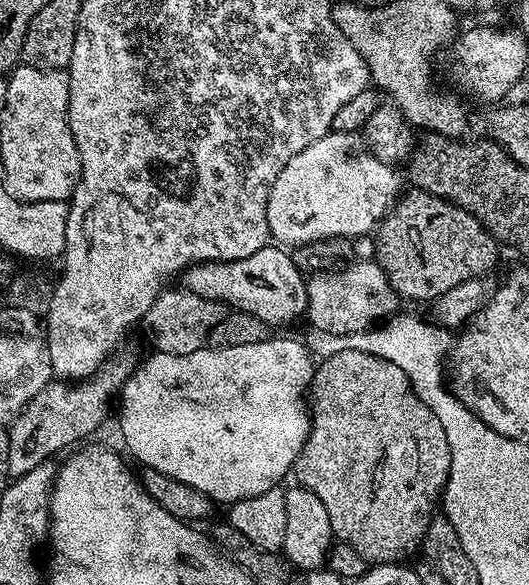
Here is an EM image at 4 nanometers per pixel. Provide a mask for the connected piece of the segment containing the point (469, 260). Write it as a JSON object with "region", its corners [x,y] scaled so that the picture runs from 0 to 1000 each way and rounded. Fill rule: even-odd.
{"region":[[[771,323],[758,332],[747,354],[728,368],[726,379],[709,397],[709,409],[709,448],[716,450],[737,487],[764,515],[788,511],[790,516],[807,520],[836,508],[836,501],[849,494],[858,494],[858,487],[873,487],[873,480],[921,472],[921,463],[938,450],[941,410],[907,383],[904,371],[820,330],[805,330],[792,323]]]}

